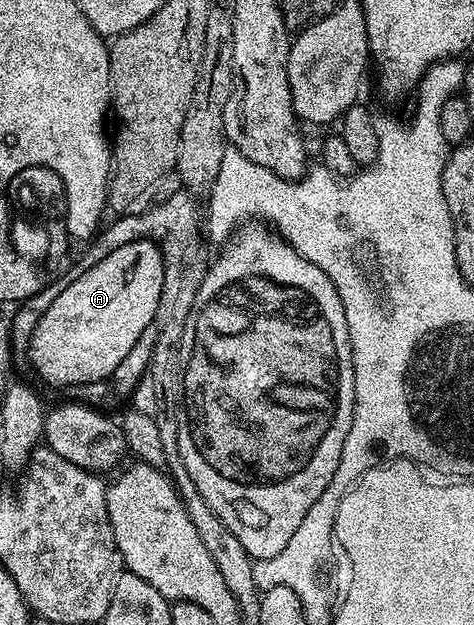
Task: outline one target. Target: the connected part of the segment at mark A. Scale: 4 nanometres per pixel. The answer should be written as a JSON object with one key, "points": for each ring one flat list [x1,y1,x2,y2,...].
{"points":[[138,238,136,242,116,248,93,268,87,268,83,276,69,283,59,296,55,296,54,303,39,320,34,335,27,339,29,362,37,369,38,376,53,386,66,388,89,386,111,376,115,368,119,368,123,356,131,352,135,340,143,336,143,330,155,322,164,279,165,256,162,247,148,238]]}

